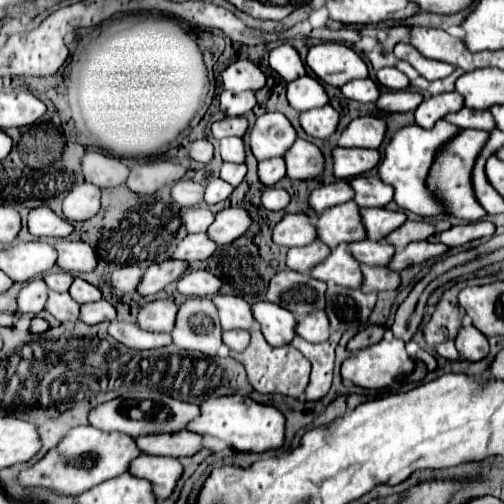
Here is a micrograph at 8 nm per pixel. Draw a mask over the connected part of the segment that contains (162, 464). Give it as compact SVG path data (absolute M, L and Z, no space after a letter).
M150 454L138 456L130 466L132 476L146 478L154 484L154 494L158 500L166 500L172 496L182 472L184 466L180 464L178 458L164 458L164 456L150 456Z

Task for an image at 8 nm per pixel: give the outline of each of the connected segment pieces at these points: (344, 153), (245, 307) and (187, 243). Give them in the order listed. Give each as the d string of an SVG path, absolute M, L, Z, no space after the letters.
M336 148L334 156L334 174L338 178L354 178L364 172L370 172L380 162L378 150L364 148Z
M216 294L212 296L212 302L220 310L220 322L224 330L250 330L254 324L252 306L238 298L238 296L224 296Z
M188 234L176 248L174 258L176 260L208 260L218 250L218 244L210 240L208 234Z

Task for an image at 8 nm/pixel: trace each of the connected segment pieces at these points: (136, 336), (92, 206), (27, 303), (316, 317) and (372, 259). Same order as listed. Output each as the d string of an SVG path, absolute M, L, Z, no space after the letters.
M110 322L108 326L108 334L118 340L120 344L134 348L134 350L152 350L152 348L162 348L172 344L172 336L170 334L152 334L142 330L136 324L126 324L126 322Z
M76 184L64 200L64 216L72 222L88 220L100 210L100 188L94 184Z
M42 278L40 280L32 280L18 294L18 310L20 312L38 314L38 312L42 312L46 308L46 300L48 300L46 282Z
M324 310L322 312L312 312L312 316L306 316L304 320L298 322L296 334L302 336L304 340L308 340L308 342L318 344L318 342L328 340L328 336L330 336L328 326L330 326L330 322L328 322L328 316L326 316Z
M360 240L350 244L352 256L368 266L388 266L390 260L394 258L396 248L386 244L386 242L374 242L374 240Z

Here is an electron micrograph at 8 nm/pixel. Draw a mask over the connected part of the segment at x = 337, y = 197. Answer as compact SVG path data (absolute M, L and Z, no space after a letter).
M338 180L334 184L320 186L320 188L312 190L312 194L310 194L310 206L320 214L326 208L344 204L344 202L348 202L352 198L354 198L354 190L350 188L350 184L346 180Z

